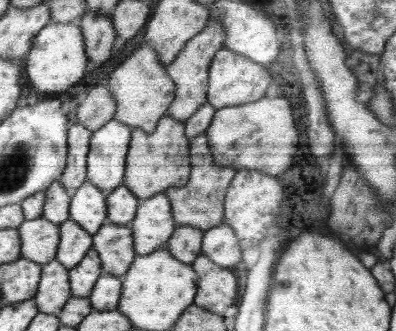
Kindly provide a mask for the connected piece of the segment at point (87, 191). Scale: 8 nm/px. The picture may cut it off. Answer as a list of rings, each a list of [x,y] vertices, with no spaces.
[[[86,179],[83,185],[71,193],[69,218],[92,236],[98,233],[109,218],[105,191]]]

